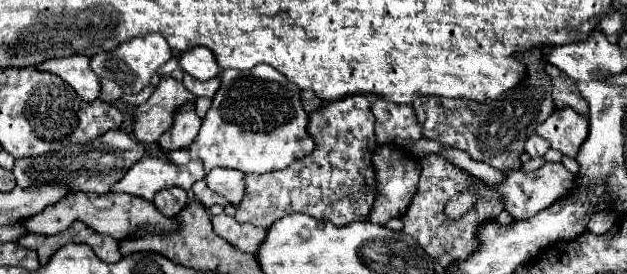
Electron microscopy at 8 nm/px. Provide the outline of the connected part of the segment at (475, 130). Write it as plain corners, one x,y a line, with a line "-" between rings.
532,49
522,55
528,65
528,77
514,89
500,95
500,99
480,105
466,99
440,99
440,97
420,97
412,107
416,109
418,121
424,127
426,139
436,139
444,145
468,151
474,159
484,161
500,171
518,169
522,165
520,155
524,153
524,143
536,133
536,125
546,121
554,113
552,83
546,73
546,59
542,59
542,49

